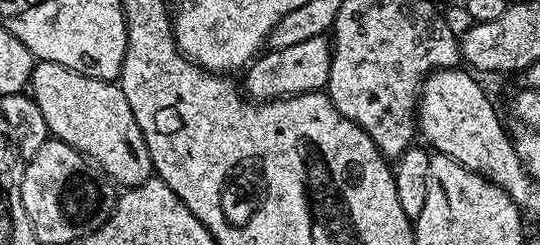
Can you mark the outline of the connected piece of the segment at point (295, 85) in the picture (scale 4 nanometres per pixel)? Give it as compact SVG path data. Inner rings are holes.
M324 34L312 36L312 40L304 40L300 44L292 44L289 48L267 49L265 53L245 67L245 93L258 102L269 102L276 98L290 98L294 94L325 91L331 53L331 39Z

